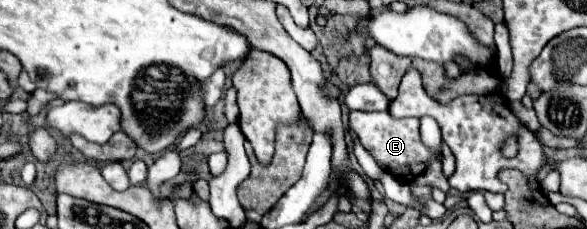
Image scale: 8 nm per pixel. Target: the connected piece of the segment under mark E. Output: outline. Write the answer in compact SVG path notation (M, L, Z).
M351 112L349 126L357 134L363 148L375 158L379 168L399 182L411 182L421 176L431 160L443 160L441 152L427 148L419 134L419 120L417 118L393 118L389 112Z

